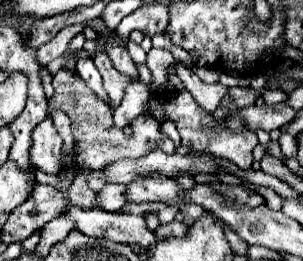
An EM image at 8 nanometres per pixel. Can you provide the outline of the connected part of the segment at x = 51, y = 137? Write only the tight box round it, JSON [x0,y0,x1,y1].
[31,116,61,174]

